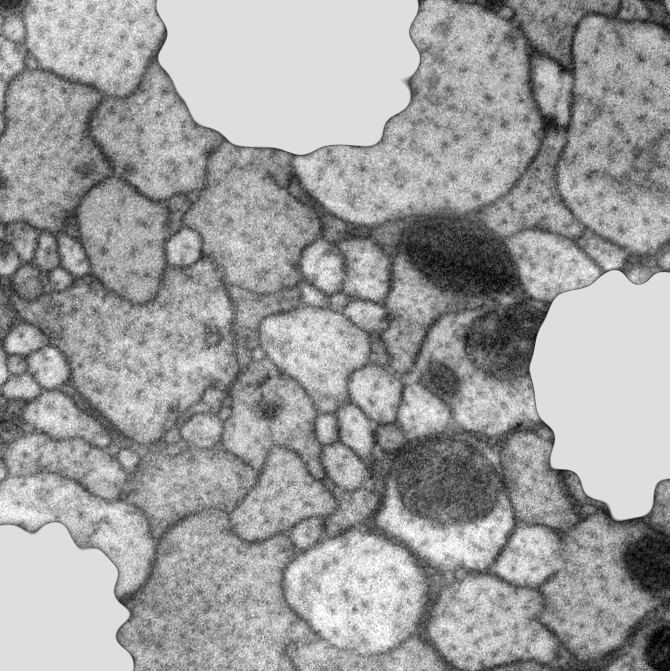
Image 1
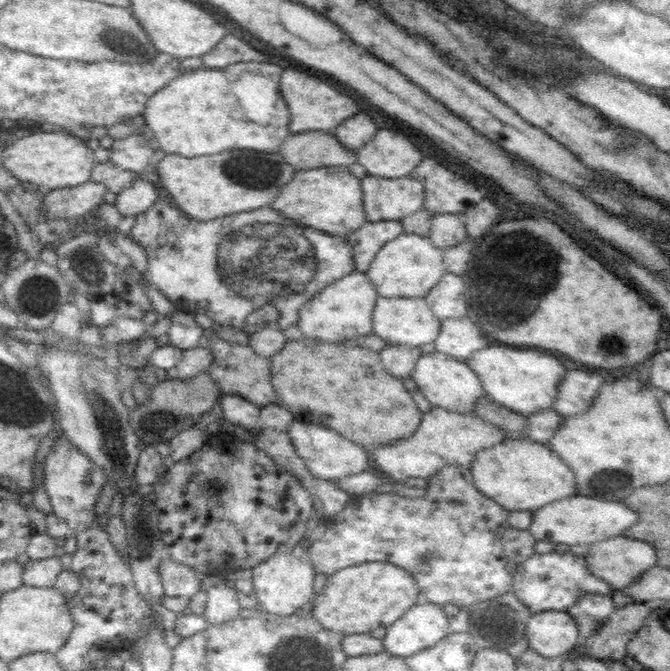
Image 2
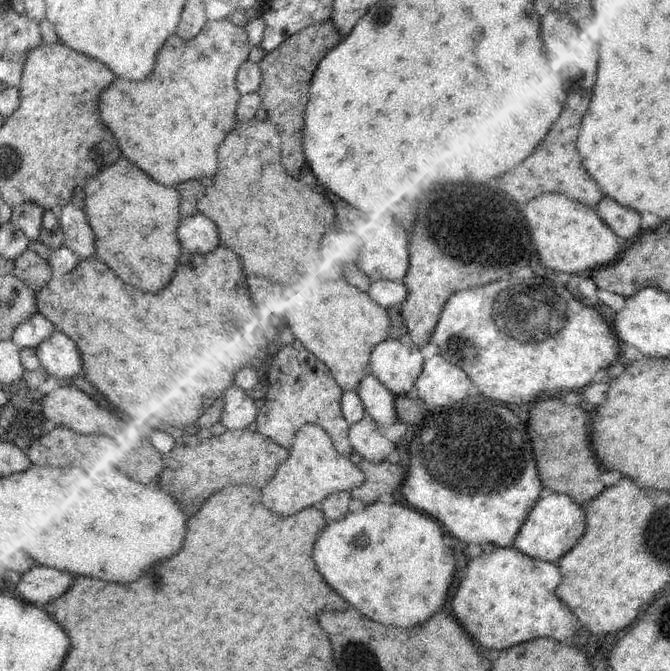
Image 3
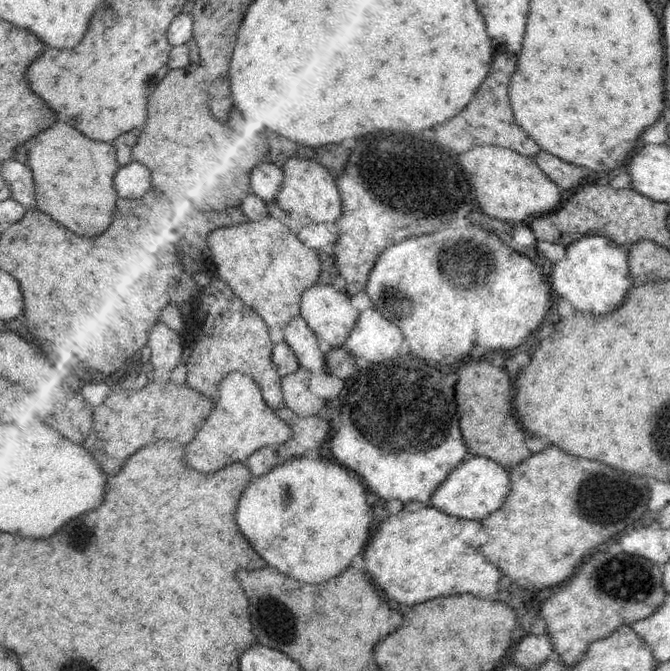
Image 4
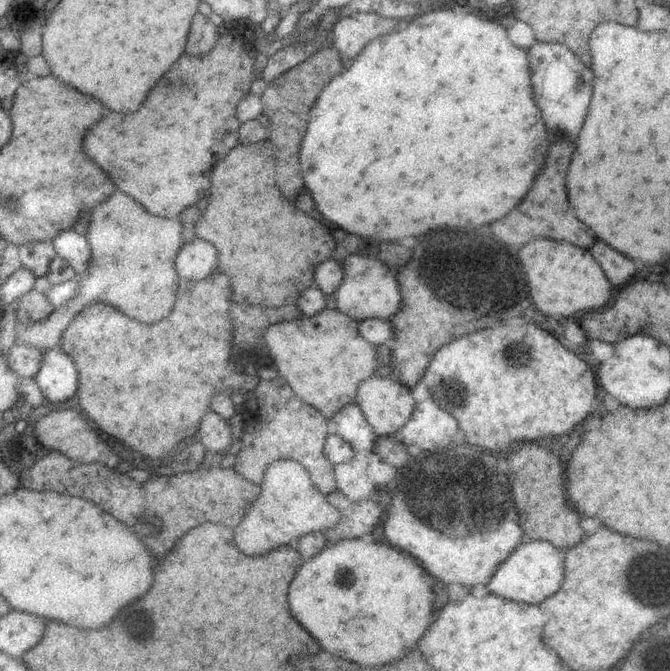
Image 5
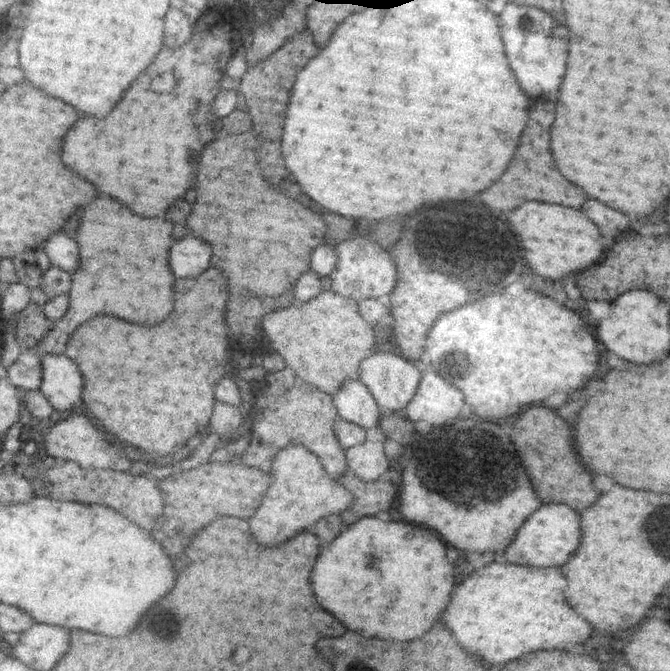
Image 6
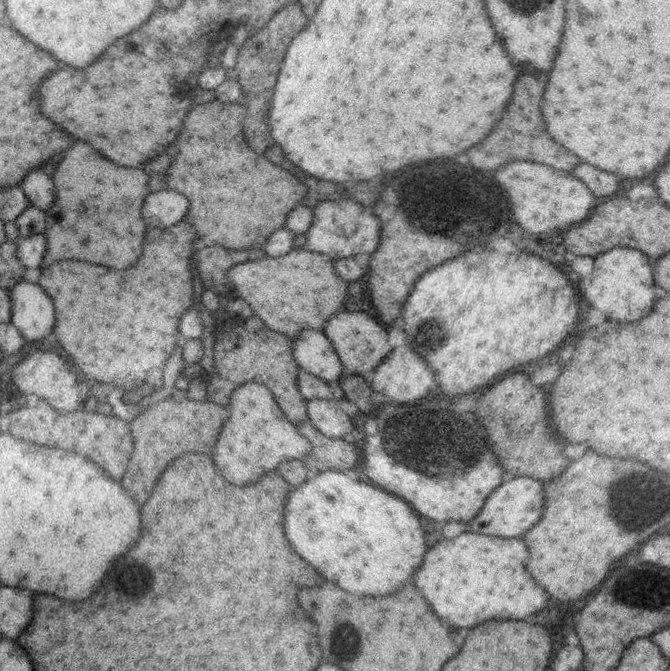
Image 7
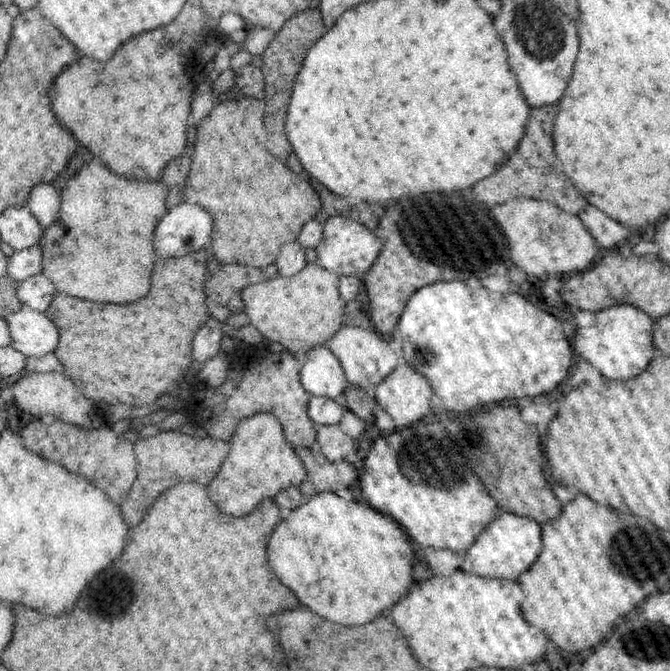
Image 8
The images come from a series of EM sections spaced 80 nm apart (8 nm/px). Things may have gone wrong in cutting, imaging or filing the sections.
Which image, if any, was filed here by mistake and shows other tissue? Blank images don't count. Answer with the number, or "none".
2

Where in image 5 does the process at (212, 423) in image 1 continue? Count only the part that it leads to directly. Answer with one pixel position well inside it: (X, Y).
(216, 433)

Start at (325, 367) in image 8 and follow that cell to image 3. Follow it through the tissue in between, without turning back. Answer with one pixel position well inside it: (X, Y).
(380, 404)

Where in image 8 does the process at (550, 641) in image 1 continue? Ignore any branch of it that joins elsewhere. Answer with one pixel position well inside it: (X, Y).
(455, 624)

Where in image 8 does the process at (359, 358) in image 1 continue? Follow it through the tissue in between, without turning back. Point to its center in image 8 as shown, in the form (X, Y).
(307, 310)

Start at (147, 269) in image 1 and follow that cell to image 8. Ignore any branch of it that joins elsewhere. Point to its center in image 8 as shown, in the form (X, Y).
(97, 252)

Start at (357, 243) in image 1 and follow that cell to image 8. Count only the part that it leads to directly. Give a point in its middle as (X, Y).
(348, 248)

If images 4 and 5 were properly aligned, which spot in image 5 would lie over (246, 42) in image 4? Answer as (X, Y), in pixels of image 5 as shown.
(322, 126)

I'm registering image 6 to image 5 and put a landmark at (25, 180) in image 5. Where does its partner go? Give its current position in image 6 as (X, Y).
(15, 194)

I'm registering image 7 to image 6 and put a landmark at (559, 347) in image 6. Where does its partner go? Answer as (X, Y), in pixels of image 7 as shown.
(546, 306)

